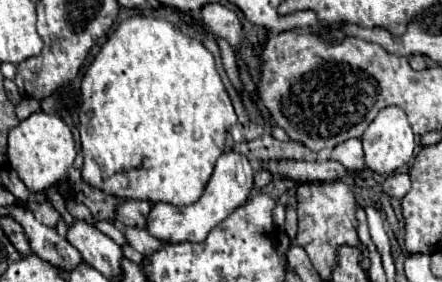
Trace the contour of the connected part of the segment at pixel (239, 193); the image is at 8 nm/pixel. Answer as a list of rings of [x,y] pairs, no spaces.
[[[225,151],[213,169],[213,175],[209,183],[205,185],[203,195],[199,201],[185,205],[185,207],[175,207],[169,203],[155,203],[147,215],[147,231],[163,241],[163,243],[199,243],[205,241],[209,231],[219,225],[223,219],[227,219],[239,205],[243,205],[253,189],[253,169],[247,161],[247,157],[235,153],[235,151]]]

